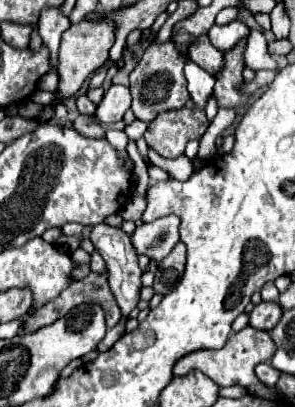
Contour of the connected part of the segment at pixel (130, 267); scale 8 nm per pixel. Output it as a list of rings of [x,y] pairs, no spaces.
[[[97,224],[93,226],[91,232],[91,242],[95,244],[95,248],[101,252],[103,260],[105,260],[105,268],[109,272],[109,286],[111,292],[121,308],[123,318],[129,318],[131,310],[137,306],[139,302],[139,290],[141,290],[141,268],[139,268],[139,258],[137,258],[137,250],[133,250],[133,242],[131,236],[125,234],[121,228],[109,226],[109,224]]]

